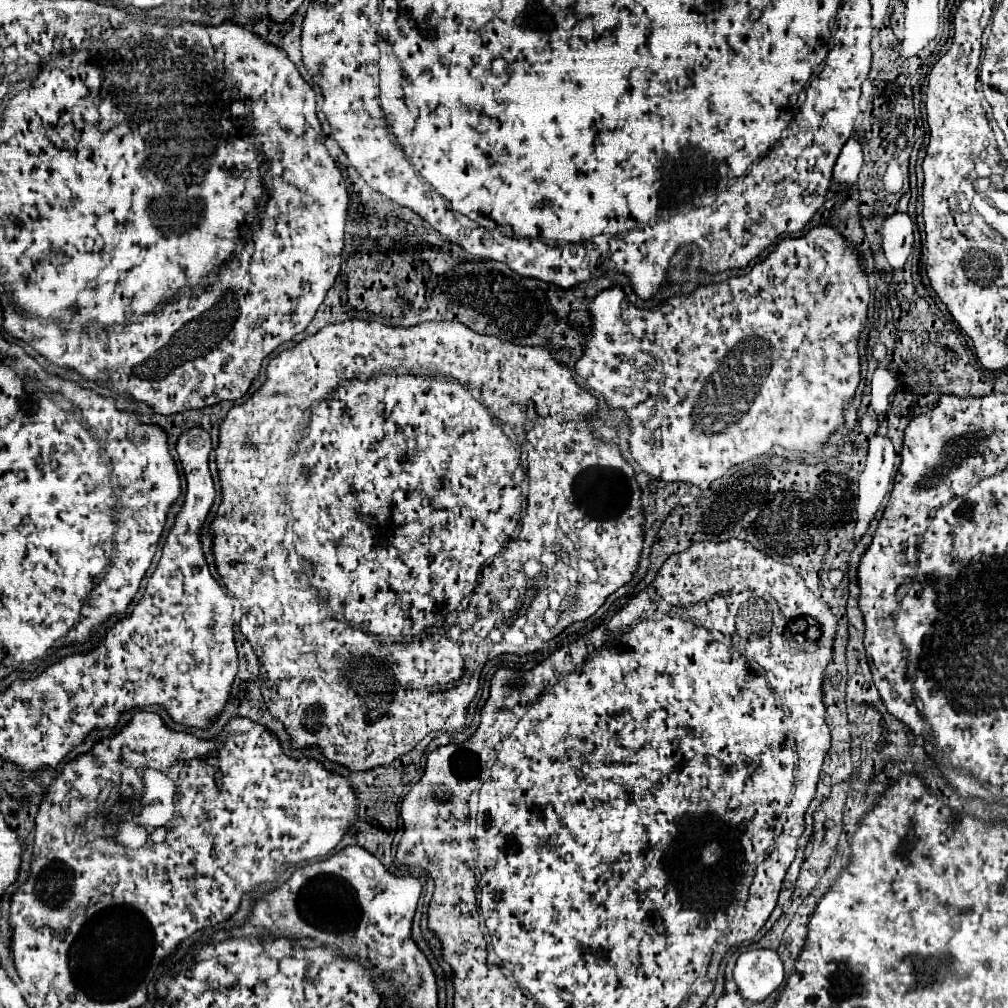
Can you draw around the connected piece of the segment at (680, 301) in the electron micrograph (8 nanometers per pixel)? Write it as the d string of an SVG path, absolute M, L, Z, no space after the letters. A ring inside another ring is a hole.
M816 226L802 238L782 240L778 248L768 254L768 258L752 268L750 274L728 278L728 282L710 284L704 288L696 288L692 294L682 294L670 300L670 304L658 306L654 310L636 310L628 304L628 308L622 308L624 292L622 288L614 286L604 292L600 292L594 302L590 304L592 314L592 332L588 338L584 338L584 356L576 364L576 372L588 382L588 388L594 392L600 392L610 408L622 408L632 424L632 436L630 436L630 450L636 462L646 470L650 476L664 480L664 482L688 482L696 484L702 490L706 490L716 478L720 478L730 466L746 462L758 454L770 452L774 444L782 444L788 450L806 452L806 454L818 454L820 448L826 448L826 440L830 434L834 434L838 428L844 428L842 422L842 408L852 400L858 382L860 382L860 358L858 358L858 336L866 324L868 316L868 302L870 302L870 290L868 290L868 276L864 274L864 264L858 258L856 250L846 244L842 234L836 228L830 226ZM676 344L684 344L684 352L680 348L674 348Z

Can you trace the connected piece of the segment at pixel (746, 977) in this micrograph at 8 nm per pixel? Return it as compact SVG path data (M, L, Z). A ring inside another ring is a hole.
M746 950L738 956L734 968L734 980L740 988L742 998L762 1002L768 998L784 980L784 966L776 950Z

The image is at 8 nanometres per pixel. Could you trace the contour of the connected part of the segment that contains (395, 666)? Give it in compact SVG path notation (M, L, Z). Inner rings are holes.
M352 318L352 320L346 320L346 322L340 322L340 324L328 324L328 326L324 326L324 328L322 328L322 330L320 330L320 332L316 332L316 334L314 334L314 336L308 336L308 338L304 338L304 340L302 340L302 342L298 342L298 344L296 344L296 346L294 346L294 348L288 348L288 350L282 350L282 352L280 352L280 354L278 354L278 356L276 356L276 358L274 358L274 360L270 360L270 364L268 364L268 378L266 378L266 382L264 382L264 386L262 386L262 388L260 388L260 390L258 390L258 392L254 392L254 394L252 394L252 396L250 396L250 398L248 398L248 400L246 400L246 402L244 402L244 404L240 404L240 406L232 406L232 408L230 408L230 410L228 410L228 416L226 416L226 418L224 418L224 422L222 422L222 424L220 424L220 444L218 444L218 448L216 448L216 464L218 464L218 476L220 476L220 486L222 486L222 502L220 502L220 508L218 508L218 512L216 512L216 516L214 516L214 520L212 520L212 524L210 524L210 532L212 532L212 556L214 556L214 564L216 564L216 570L218 570L218 574L220 574L220 578L222 578L222 582L224 582L224 584L226 584L226 588L228 588L228 590L230 590L230 592L232 592L232 594L234 594L234 596L236 596L236 598L240 598L240 600L242 600L242 602L240 602L240 604L242 604L242 608L244 608L244 614L242 614L242 620L240 620L240 630L242 630L242 634L244 634L244 636L246 636L246 638L248 638L248 642L250 642L250 644L252 644L252 648L254 648L254 652L256 652L256 654L260 654L260 664L262 664L262 668L264 668L264 670L266 670L266 682L264 682L264 684L262 684L262 698L264 698L264 702L266 702L266 706L268 706L268 712L270 712L270 714L272 714L272 716L274 716L274 718L276 718L276 720L280 720L280 722L282 722L282 724L284 724L284 730L286 730L286 734L288 734L288 738L290 738L290 746L292 746L292 748L314 748L314 746L316 746L316 748L318 748L318 750L320 750L320 752L322 752L322 754L324 754L324 758L328 758L328 760L330 760L330 762L336 762L336 764L342 764L342 766L346 766L346 768L348 768L348 770L352 770L352 772L366 772L366 770L372 770L372 768L376 768L376 766L382 766L382 764L390 764L390 762L394 762L394 760L396 760L396 758L398 758L398 756L402 756L402 754L406 754L406 752L410 752L410 750L412 750L412 748L414 748L414 746L416 746L416 744L418 744L418 742L420 742L420 740L422 740L422 738L424 738L424 736L426 736L426 734L428 734L428 732L440 732L440 730L442 730L442 732L454 732L454 730L458 730L458 728L462 728L462 726L464 726L464 722L466 722L466 714L468 714L468 708L470 708L470 704L472 704L472 700L474 700L474 696L476 696L476 692L478 692L478 689L479 689L479 687L480 687L480 684L479 684L479 678L480 678L480 672L482 672L482 666L484 666L484 665L485 665L485 664L486 664L486 662L487 662L487 661L488 661L488 660L489 660L489 659L493 659L493 658L495 658L495 657L497 657L497 656L498 656L498 655L500 655L500 654L513 654L513 655L518 655L518 656L522 656L522 655L525 655L525 654L529 654L529 653L533 653L533 652L535 652L535 651L538 651L538 650L540 650L540 649L541 649L541 648L542 648L542 647L543 647L543 646L544 646L544 645L545 645L545 644L546 644L546 643L547 643L547 642L548 642L548 641L550 641L550 640L551 640L551 639L553 639L553 638L555 638L555 637L556 637L556 636L558 636L558 635L559 635L559 634L560 634L560 633L561 633L561 632L562 632L562 630L564 630L564 628L566 628L566 627L568 627L568 626L570 626L570 624L572 624L572 622L580 622L580 621L584 621L584 620L586 620L586 618L590 618L590 616L592 616L592 614L594 614L594 612L596 612L596 610L598 610L598 608L600 608L600 606L602 606L602 604L604 604L604 600L606 600L606 598L608 598L608 596L610 596L610 594L612 594L612 592L616 592L616 590L618 590L618 588L620 588L620 586L624 586L624 584L628 584L628 582L630 582L630 580L632 580L632 578L634 578L634 574L636 574L636 570L638 570L638 564L640 564L640 556L642 556L642 546L644 546L644 508L642 508L642 500L640 500L640 498L642 498L642 490L640 490L640 486L638 486L638 482L636 482L636 476L634 476L634 470L632 470L632 466L630 466L630 464L628 464L628 462L626 462L626 460L624 460L624 458L622 458L622 454L620 454L620 448L618 448L618 438L612 438L612 440L602 440L602 438L598 438L598 436L594 436L594 434L592 434L592 430L590 430L590 428L588 428L588 426L586 426L586 420L588 420L588 418L590 418L590 416L592 416L592 414L594 414L594 412L596 412L596 410L598 410L598 398L594 398L594 396L592 396L592 394L590 394L590 392L588 392L588 390L584 390L584 388L580 388L580 386L578 386L578 384L576 384L576 382L574 382L574 378L572 378L572 370L570 370L570 368L568 368L568 366L564 366L564 364L558 364L558 362L556 362L556 360L554 360L554 358L552 358L552 354L550 354L550 352L548 352L548 350L544 350L544 348L534 348L534 346L516 346L516 344L512 344L512 342L506 342L506 340L502 340L502 338L498 338L498 336L492 336L492 334L480 334L480 332L474 332L474 330L472 330L472 328L468 328L468 326L464 326L464 324L460 324L460 322L456 322L456 320L440 320L440 322L422 322L422 324L416 324L416 326L410 326L410 328L392 328L392 326L386 326L386 324L382 324L382 322L368 322L368 320L360 320L360 318ZM390 368L394 368L394 372L418 372L418 374L422 374L422 376L418 376L418 374L378 374L378 372L390 372ZM444 376L450 376L450 378L456 378L456 380L462 380L462 384L466 384L466 386L468 386L468 388L472 388L472 390L474 390L474 392L476 392L476 394L480 394L480 402L482 402L482 404L484 404L484 406L486 406L486 408L488 408L488 410L486 410L486 408L484 408L484 406L482 406L482 404L480 404L480 402L478 402L478 400L474 400L474 398L472 398L472 394L470 394L470 390L468 390L468 388L466 388L466 386L462 386L462 384L460 384L460 382L456 382L456 380L450 380L450 378L444 378ZM494 416L498 416L498 418L500 418L500 420L502 420L502 422L506 422L506 426L510 426L510 434L512 434L512 436L516 436L516 438L518 438L518 440L520 440L520 442L522 442L522 446L524 446L524 450L526 450L526 456L528 456L528 496L526 496L526 510L524 510L524 516L522 516L522 502L524 502L524 498L522 498L522 488L520 488L520 484L522 484L522 480L524 480L524 478L526 478L526 470L524 470L524 466L522 466L522 462L520 462L520 454L522 454L522 452L520 452L520 446L518 446L518 444L514 444L514 442L512 442L512 440L510 440L510 438L508 438L508 436L506 436L506 434L504 434L504 432L502 432L502 428L500 428L500 424L498 424L498 420L496 420L496 418L494 418ZM576 510L578 510L578 512L580 512L580 516L578 516L578 520L576 520L576 516L570 516L570 514L576 514ZM492 556L495 556L495 557L494 557L494 559L493 559L493 561L492 561L492 563L491 563L491 564L490 564L490 567L489 567L489 565L487 565L487 566L486 566L486 562L488 562L488 560L490 560L490 558L492 558ZM530 559L537 559L537 560L538 560L538 561L539 561L539 562L540 562L540 563L541 563L541 564L542 564L542 565L543 565L543 567L544 567L544 568L546 568L546 569L548 569L548 575L547 575L547 577L546 577L546 581L545 581L545 584L544 584L544 585L543 585L543 586L542 586L542 587L541 587L541 588L540 588L540 589L539 589L539 590L538 590L538 596L535 596L535 597L534 597L534 599L533 599L533 600L532 600L532 606L530 606L530 610L527 610L527 613L526 613L526 616L525 616L525 617L517 617L517 618L516 618L516 619L515 619L515 620L512 620L512 621L511 621L511 620L508 620L508 621L507 621L507 622L505 622L505 623L503 623L503 620L502 620L502 619L503 619L503 618L504 618L504 616L503 616L503 614L502 614L502 610L501 610L501 609L500 609L500 606L499 606L499 604L498 604L498 602L499 602L499 601L500 601L500 600L501 600L501 599L502 599L502 598L503 598L503 597L507 597L507 606L511 606L511 612L512 612L512 610L515 610L515 609L516 609L516 608L517 608L517 600L518 600L518 598L519 598L519 595L520 595L520 593L519 593L519 591L518 591L518 588L517 588L517 585L516 585L516 583L515 583L515 582L514 582L514 581L515 581L515 580L514 580L514 579L515 579L515 577L514 577L514 578L511 578L511 576L512 576L512 575L513 575L513 573L518 573L518 572L519 572L519 571L520 571L520 569L521 569L521 567L522 567L522 565L523 565L523 564L524 564L524 563L525 563L525 562L526 562L526 561L527 561L527 560L530 560ZM472 590L474 590L474 591L473 591L473 593L472 593L472 596L471 596L471 600L470 600L470 603L471 603L471 604L470 604L470 603L469 603L469 606L468 606L468 608L467 608L467 609L466 609L466 610L464 610L464 611L462 611L462 612L459 612L459 613L458 613L458 620L459 620L459 621L458 621L458 623L457 623L457 624L456 624L456 625L454 625L454 626L452 626L452 627L448 627L448 628L445 628L445 626L444 626L444 627L443 627L443 628L444 628L444 630L434 630L434 632L432 632L432 638L428 638L428 636L426 636L426 638L422 638L422 640L412 640L412 638L416 638L416 636L418 636L418 634L422 634L422 632L424 632L424 630L428 630L428 628L434 628L434 626L442 626L442 624L444 624L444 620L446 620L446 618L444 618L444 614L448 614L448 612L454 612L454 610L456 610L456 608L458 608L458 606L460 606L460 602L462 602L462 600L464 600L464 598L466 598L466 596L468 596L468 594L470 594L470 592L472 592ZM382 636L392 636L392 638L396 638L396 640L398 640L398 642L408 642L408 644L384 644L384 642L382 642Z

